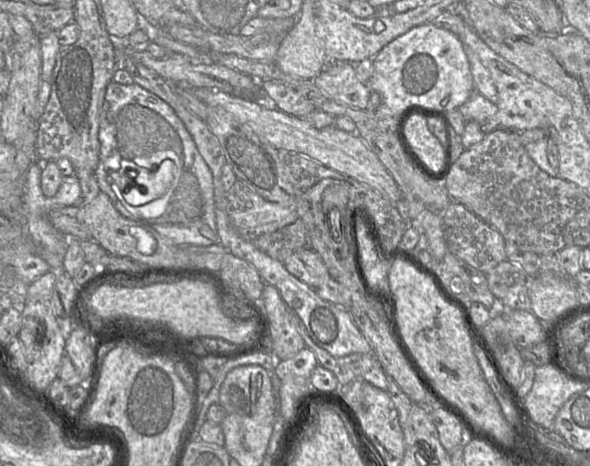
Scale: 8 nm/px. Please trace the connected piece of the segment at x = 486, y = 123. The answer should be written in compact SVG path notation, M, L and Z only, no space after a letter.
M475 92L458 110L464 120L474 122L481 132L489 134L499 128L497 106Z

